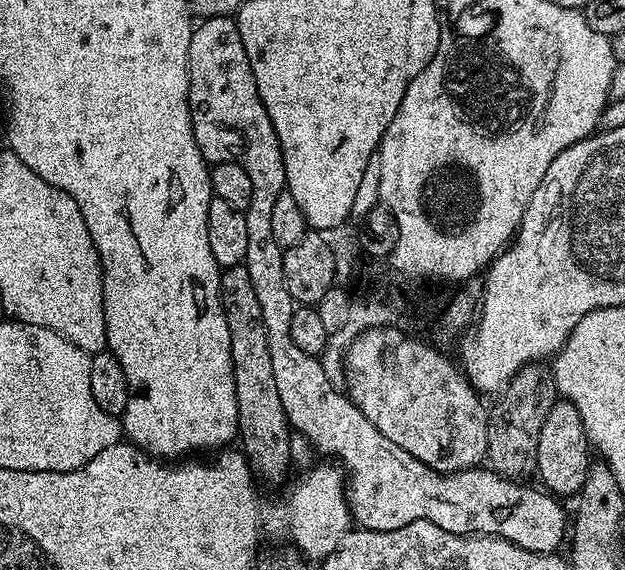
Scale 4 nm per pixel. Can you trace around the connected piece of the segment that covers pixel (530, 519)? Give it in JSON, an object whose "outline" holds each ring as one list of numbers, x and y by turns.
{"outline":[[208,16,200,19,194,25,191,33,191,41,189,42,189,90,187,91,187,105,191,111,191,125,193,126,193,138,197,142,197,146,201,150,204,160,208,165,220,164,221,162,237,162,237,166,245,166,245,171,249,174,249,179,253,181,253,202,249,202,247,211,243,213,245,218,245,230,249,233,249,242,245,246,245,261,249,270,249,278,253,281,253,290,257,294,257,303,261,305,261,318,265,318,265,334,269,338,269,358,273,361,273,375,277,378,277,391,281,393,281,406,285,406,285,414,287,415,287,423,291,425,296,433,299,432,320,452,320,457,330,458,337,462,338,467,342,468,345,473,345,487,347,490,347,505,351,511,351,519,359,528,368,528,369,530,401,530,401,526,409,526,409,522,417,522,424,520,425,522,433,522,437,526,441,526,441,530,449,530,449,534,461,534,462,536,496,536,502,540,513,542,517,546,521,546,521,550,529,550,530,552,550,552,554,553,555,548,564,540,569,532,569,512,562,508,560,501,552,496,550,492,542,487,530,488,527,482,520,482,515,478,499,476,492,472,490,467,480,466,470,468,469,470,461,470,460,472,438,472,429,466,425,466,425,462,421,462,417,458,413,458,413,454,409,454,409,450,401,450,401,446,397,446,397,442,389,442,389,438,385,438,385,434,381,434,381,430,377,430,377,426,373,426,373,422,369,422,369,418,365,418,365,414,361,414,361,410,351,397,344,394,333,382,329,382,329,378,323,369,323,361,318,356,310,356,305,354,305,350,300,350,297,347,297,342,293,342,293,314,297,307,294,298,289,294,289,286,285,278,285,266,283,265,283,253,285,249,279,245,277,238,273,238,273,206,277,203,277,198,281,198,281,194,287,187,287,179,285,178,285,162,281,154,281,142,277,142,277,130,273,130,273,122,269,118,269,114,265,110,265,106,261,102,261,94,257,94,257,82,253,78,253,66,249,66,249,54,245,54,245,46,241,42,241,34,239,33,238,23,231,16]]}

